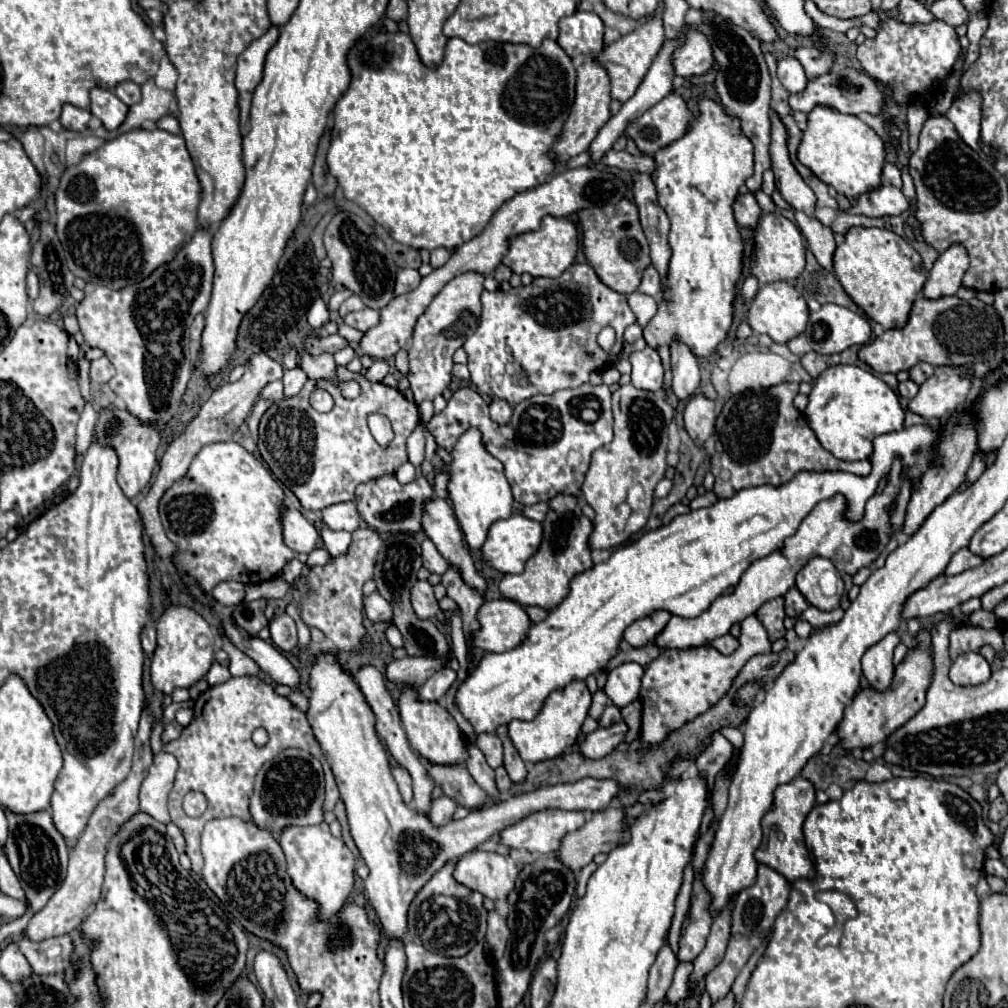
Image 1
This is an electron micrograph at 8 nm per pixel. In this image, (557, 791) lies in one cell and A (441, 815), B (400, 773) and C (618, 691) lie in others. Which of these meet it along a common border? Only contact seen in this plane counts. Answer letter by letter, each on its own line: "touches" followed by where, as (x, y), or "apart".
A: touches (434, 824)
B: touches (398, 789)
C: apart

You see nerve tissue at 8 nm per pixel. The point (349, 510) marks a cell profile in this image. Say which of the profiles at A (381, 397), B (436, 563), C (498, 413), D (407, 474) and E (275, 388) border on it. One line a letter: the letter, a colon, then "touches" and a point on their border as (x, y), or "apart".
A: touches (337, 503)
B: apart
C: apart
D: apart
E: apart

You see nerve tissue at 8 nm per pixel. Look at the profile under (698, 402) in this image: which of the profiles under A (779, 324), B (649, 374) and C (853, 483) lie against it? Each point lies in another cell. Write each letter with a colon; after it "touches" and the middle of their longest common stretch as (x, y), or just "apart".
A: apart
B: apart
C: apart

